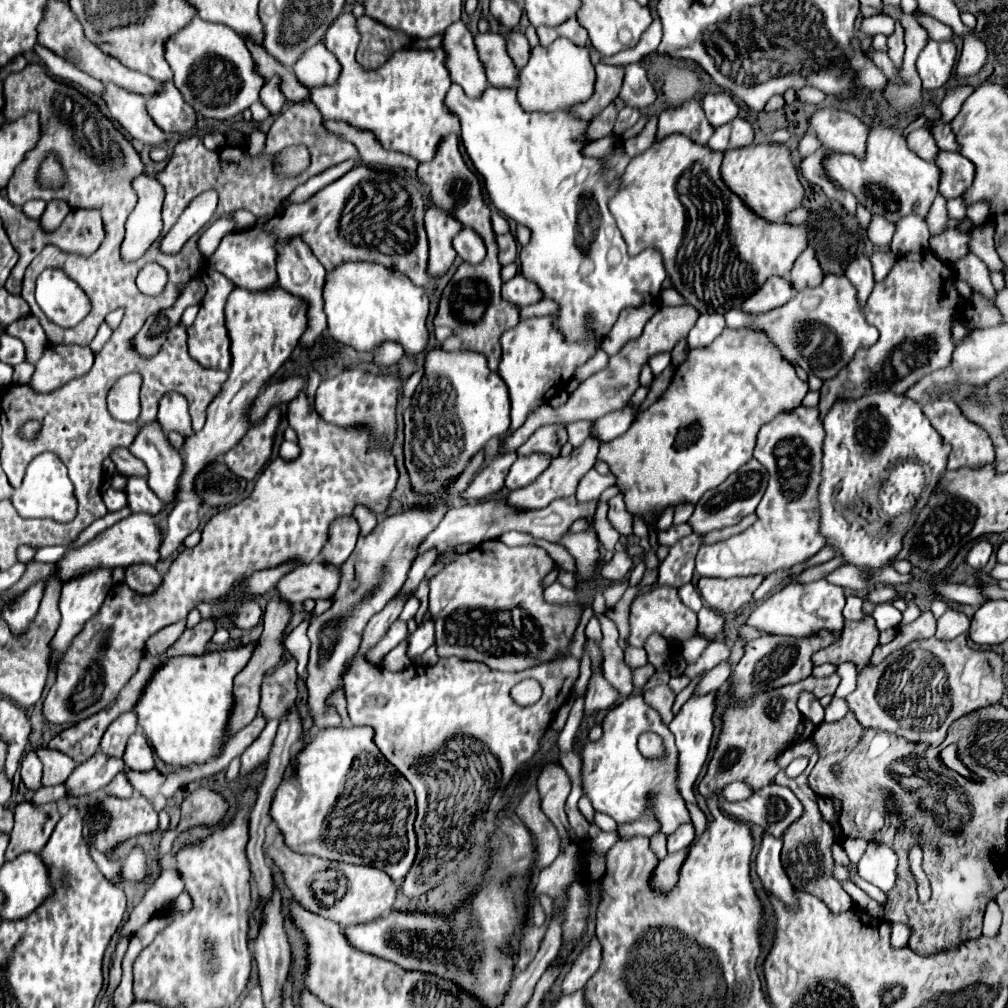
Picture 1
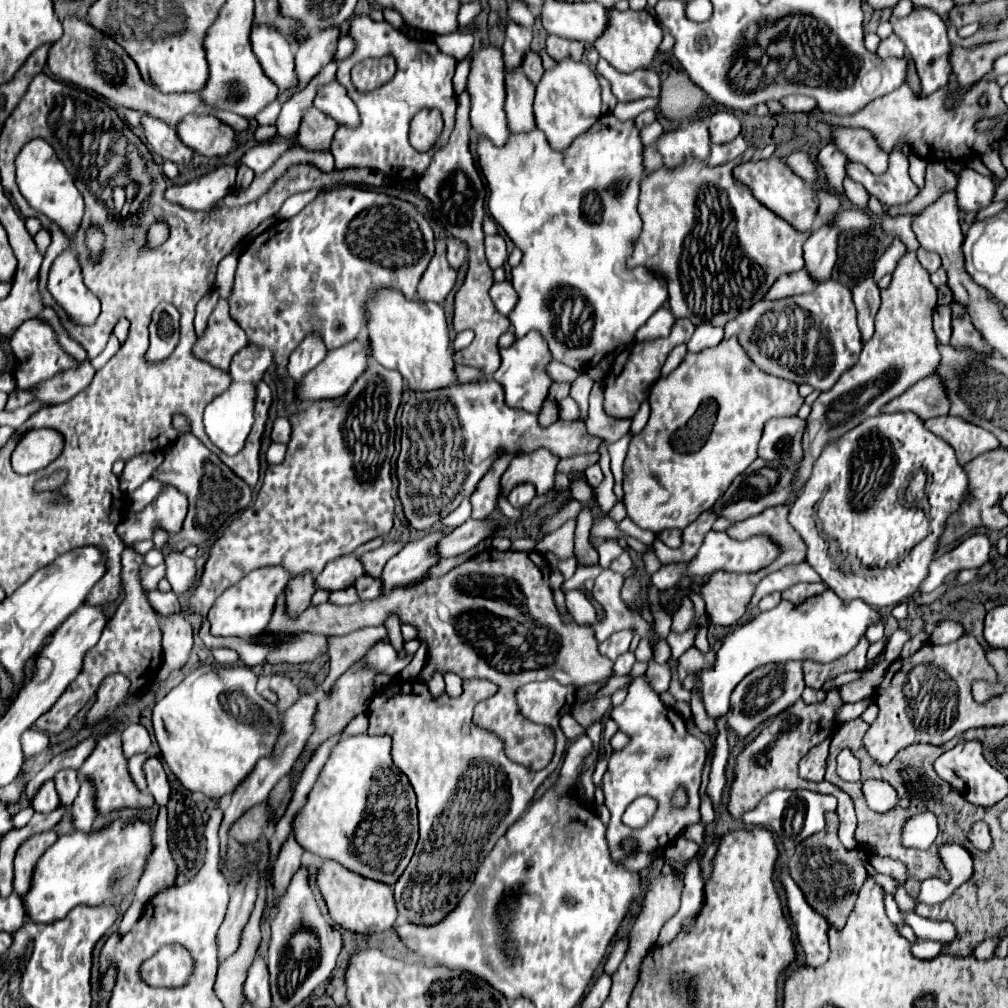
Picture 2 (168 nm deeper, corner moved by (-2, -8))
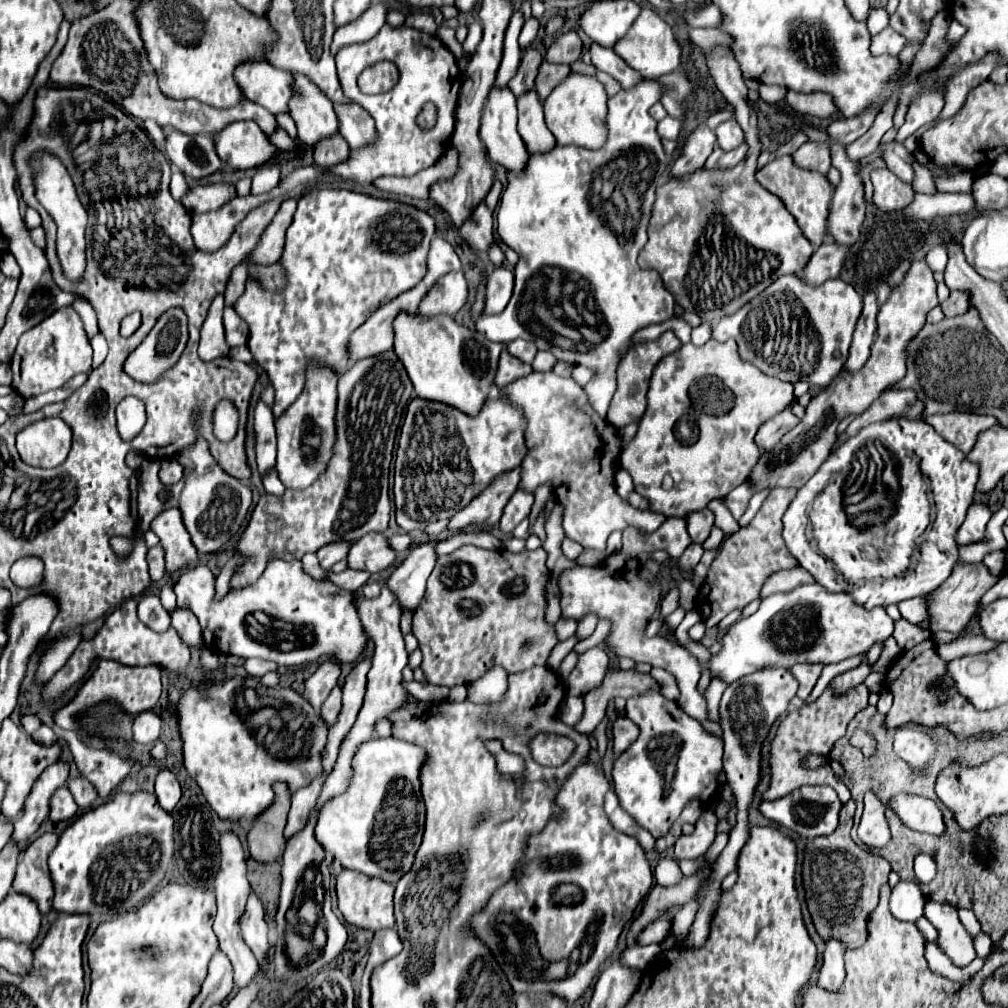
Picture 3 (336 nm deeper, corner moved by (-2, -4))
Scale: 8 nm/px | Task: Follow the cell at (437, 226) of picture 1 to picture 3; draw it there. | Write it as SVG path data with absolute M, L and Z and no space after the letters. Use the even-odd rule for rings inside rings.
M462 270L450 272L446 276L442 276L442 280L438 280L438 284L434 284L434 288L426 294L426 298L422 300L418 314L424 318L430 316L454 316L468 298L468 282Z

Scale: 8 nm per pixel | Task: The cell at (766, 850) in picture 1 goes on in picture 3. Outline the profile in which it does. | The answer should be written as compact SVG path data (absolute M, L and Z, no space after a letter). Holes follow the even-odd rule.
M828 940L824 950L824 964L818 976L818 986L826 988L828 992L840 992L844 978L844 946L838 940Z

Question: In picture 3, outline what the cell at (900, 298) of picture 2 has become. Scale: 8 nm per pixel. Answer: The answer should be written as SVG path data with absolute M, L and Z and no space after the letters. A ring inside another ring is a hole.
M924 260L912 262L904 282L892 290L890 298L878 312L878 338L872 344L872 354L864 368L854 374L840 372L828 388L824 388L818 396L810 400L806 416L800 420L800 424L788 436L784 436L782 442L778 442L772 450L760 456L758 464L750 474L756 492L760 492L762 488L778 486L802 488L806 480L810 480L810 476L830 454L830 448L836 442L836 426L840 424L840 420L848 414L862 414L888 386L902 380L902 376L906 374L908 340L912 340L918 334L918 330L926 322L926 314L934 306L938 306L934 272Z

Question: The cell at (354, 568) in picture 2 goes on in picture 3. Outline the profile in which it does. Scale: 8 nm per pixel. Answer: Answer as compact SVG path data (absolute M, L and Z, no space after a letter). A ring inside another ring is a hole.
M366 534L358 542L354 542L348 554L348 566L356 570L382 572L390 568L396 560L396 552L390 548L388 538L384 534Z

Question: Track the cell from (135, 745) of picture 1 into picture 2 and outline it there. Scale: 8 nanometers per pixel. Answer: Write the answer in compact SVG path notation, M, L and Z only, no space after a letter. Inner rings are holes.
M150 756L144 762L144 776L148 782L148 790L154 796L158 806L166 806L168 804L168 796L170 796L170 784L166 780L166 772L162 768L162 762L156 756Z

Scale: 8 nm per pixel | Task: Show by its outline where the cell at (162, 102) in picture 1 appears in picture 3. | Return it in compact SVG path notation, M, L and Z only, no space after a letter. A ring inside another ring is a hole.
M234 122L214 136L218 156L236 170L264 166L278 158L278 148L254 122Z

